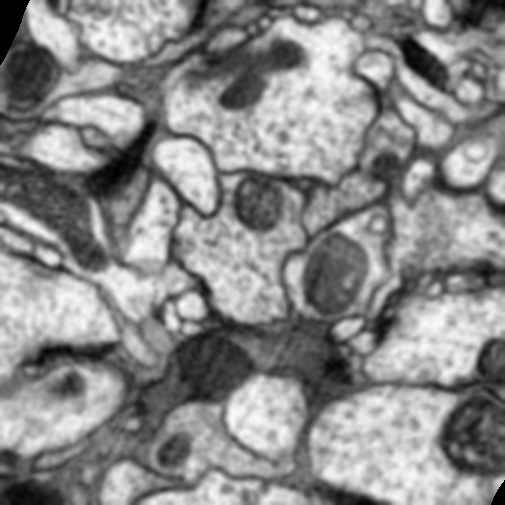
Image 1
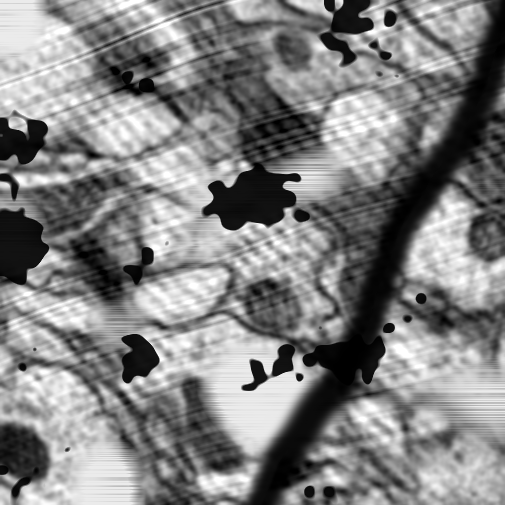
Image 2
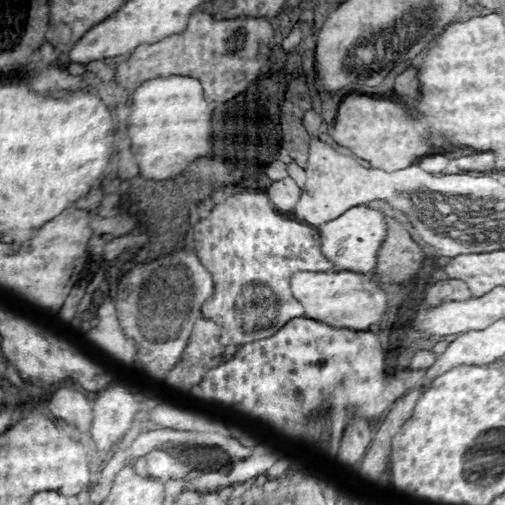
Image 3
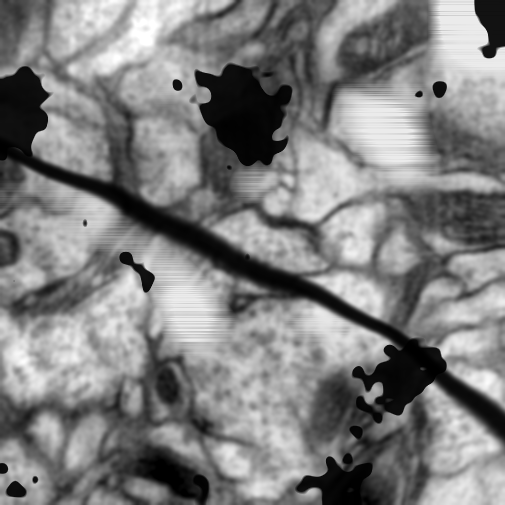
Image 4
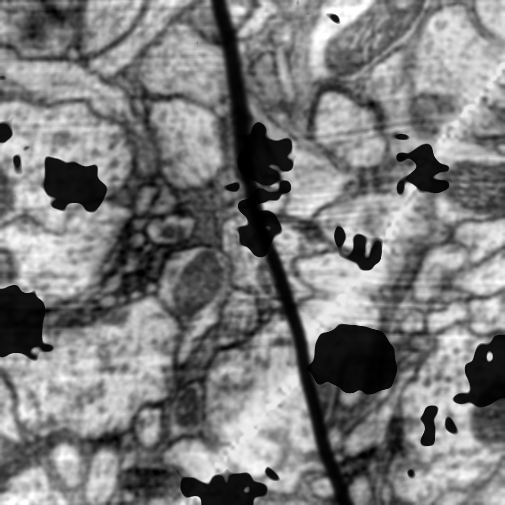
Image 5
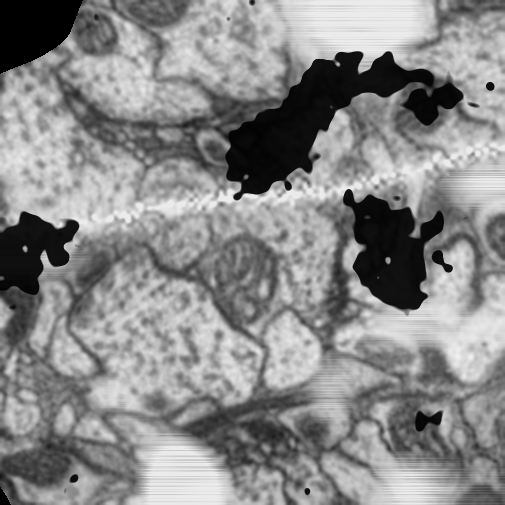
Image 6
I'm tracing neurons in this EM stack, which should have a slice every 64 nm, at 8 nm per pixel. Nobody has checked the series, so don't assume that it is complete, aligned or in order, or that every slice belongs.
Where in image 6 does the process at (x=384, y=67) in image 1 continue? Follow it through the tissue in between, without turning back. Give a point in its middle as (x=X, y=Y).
(x=70, y=362)

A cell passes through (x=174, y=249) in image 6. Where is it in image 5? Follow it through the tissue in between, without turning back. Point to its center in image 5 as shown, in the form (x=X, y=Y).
(x=241, y=316)

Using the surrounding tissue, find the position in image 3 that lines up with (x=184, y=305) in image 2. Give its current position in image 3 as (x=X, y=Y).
(x=332, y=309)

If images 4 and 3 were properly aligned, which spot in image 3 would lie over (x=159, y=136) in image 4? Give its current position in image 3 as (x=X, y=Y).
(x=166, y=107)

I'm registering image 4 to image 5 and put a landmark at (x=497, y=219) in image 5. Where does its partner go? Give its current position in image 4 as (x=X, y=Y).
(x=490, y=249)

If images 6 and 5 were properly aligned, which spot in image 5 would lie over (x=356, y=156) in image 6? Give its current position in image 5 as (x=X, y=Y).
(x=223, y=116)

